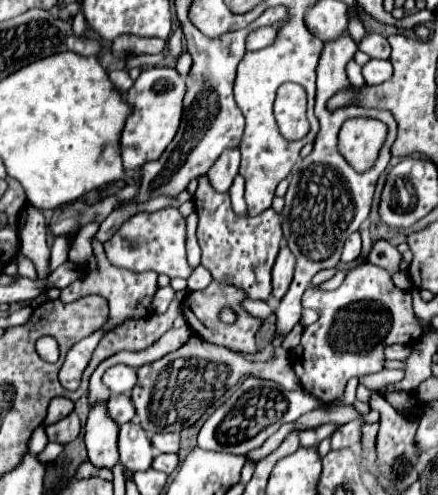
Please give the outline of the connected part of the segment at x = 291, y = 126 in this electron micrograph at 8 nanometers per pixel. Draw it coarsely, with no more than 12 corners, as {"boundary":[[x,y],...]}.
{"boundary":[[287,82],[278,88],[273,110],[285,139],[309,133],[307,93]]}

